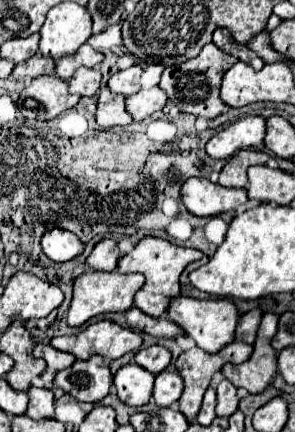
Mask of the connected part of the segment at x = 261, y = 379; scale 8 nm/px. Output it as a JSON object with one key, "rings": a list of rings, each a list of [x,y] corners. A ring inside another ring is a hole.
{"rings":[[[263,313],[257,329],[257,339],[253,343],[253,355],[239,365],[225,363],[221,369],[223,377],[229,379],[235,387],[247,389],[249,393],[261,393],[277,373],[277,351],[271,349],[271,337],[275,333],[275,313]]]}

